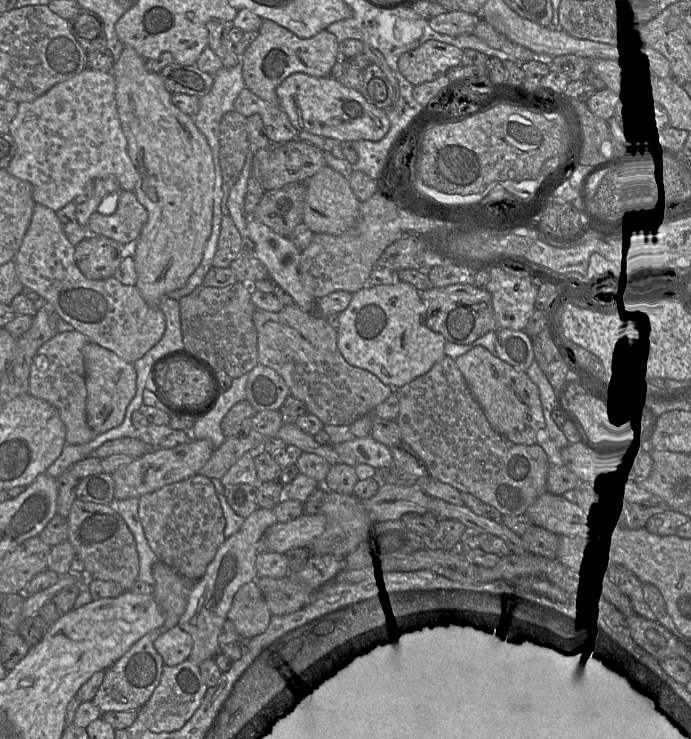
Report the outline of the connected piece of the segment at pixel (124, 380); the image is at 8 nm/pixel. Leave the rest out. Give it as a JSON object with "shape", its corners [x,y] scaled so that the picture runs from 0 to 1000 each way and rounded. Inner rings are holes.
{"shape":[[[137,463],[126,464],[119,479],[124,501],[124,568],[130,579],[145,589],[179,570],[182,553],[197,533],[198,505],[192,493]]]}

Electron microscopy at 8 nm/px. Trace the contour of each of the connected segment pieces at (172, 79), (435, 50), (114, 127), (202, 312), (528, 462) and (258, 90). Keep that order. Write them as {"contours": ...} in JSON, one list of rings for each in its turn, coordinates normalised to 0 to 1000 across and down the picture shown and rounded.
{"contours":[[[[249,85],[233,97],[240,119],[249,127],[298,129],[308,116],[310,101],[291,96],[284,87]]],[[[618,54],[576,80],[580,100],[598,116],[624,111],[656,89],[669,87],[670,68],[632,54]]],[[[124,92],[109,104],[78,115],[49,137],[26,139],[26,150],[13,176],[23,195],[23,207],[9,231],[46,250],[51,275],[82,287],[117,264],[129,245],[149,240],[166,240],[175,258],[194,260],[201,234],[185,210],[166,123],[166,107],[161,96]]],[[[349,382],[323,390],[291,386],[260,405],[265,474],[289,486],[313,503],[326,503],[336,513],[359,506],[373,493],[372,448],[366,436],[370,414],[363,406],[363,395],[363,387]]],[[[645,480],[616,506],[570,528],[579,545],[573,570],[582,597],[608,618],[624,647],[647,654],[666,666],[683,668],[719,689],[726,697],[737,698],[760,696],[764,686],[792,666],[796,627],[786,606],[779,601],[745,601],[719,586],[706,571],[654,484]]],[[[381,26],[373,50],[350,77],[356,119],[394,142],[404,142],[399,119],[421,100],[436,97],[454,104],[475,103],[492,78],[491,57],[472,39],[446,53],[436,53],[401,31]]]]}

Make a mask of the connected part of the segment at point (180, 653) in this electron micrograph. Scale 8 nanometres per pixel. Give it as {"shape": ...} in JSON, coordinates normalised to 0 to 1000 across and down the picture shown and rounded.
{"shape":[[[255,846],[229,862],[223,876],[239,900],[255,901],[274,892],[279,877],[279,863]]]}

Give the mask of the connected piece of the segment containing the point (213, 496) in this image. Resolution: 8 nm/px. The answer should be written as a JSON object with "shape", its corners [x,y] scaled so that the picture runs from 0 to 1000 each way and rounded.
{"shape":[[[284,641],[201,674],[201,701],[229,756],[276,786],[291,783],[326,733],[327,704],[305,648]]]}

